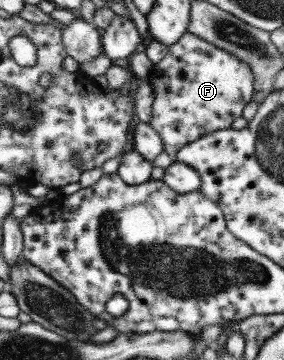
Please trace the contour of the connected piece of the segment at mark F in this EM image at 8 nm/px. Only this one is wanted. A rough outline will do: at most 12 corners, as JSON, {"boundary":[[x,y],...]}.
{"boundary":[[191,32],[148,78],[175,156],[231,128],[256,76]]}

